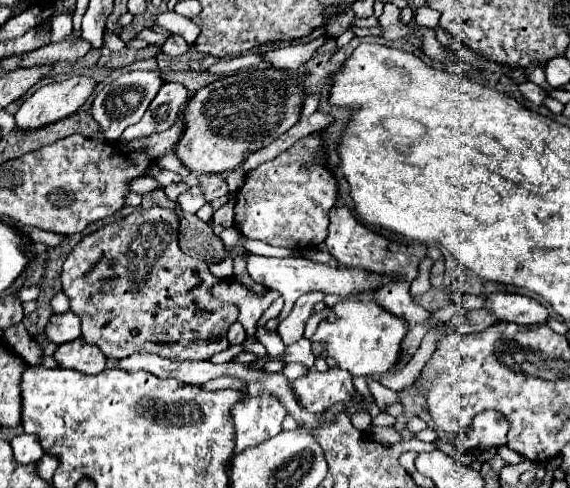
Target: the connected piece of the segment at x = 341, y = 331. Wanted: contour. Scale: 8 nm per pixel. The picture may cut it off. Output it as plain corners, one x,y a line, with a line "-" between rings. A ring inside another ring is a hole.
371,298
347,300
331,306
333,318
323,320
317,332
311,336
313,344
323,344
323,352
331,356
339,368
351,372
353,376
373,376
393,370
401,360
401,342
409,332
409,326
403,318
393,316
383,310
-
379,360
379,368
377,368

